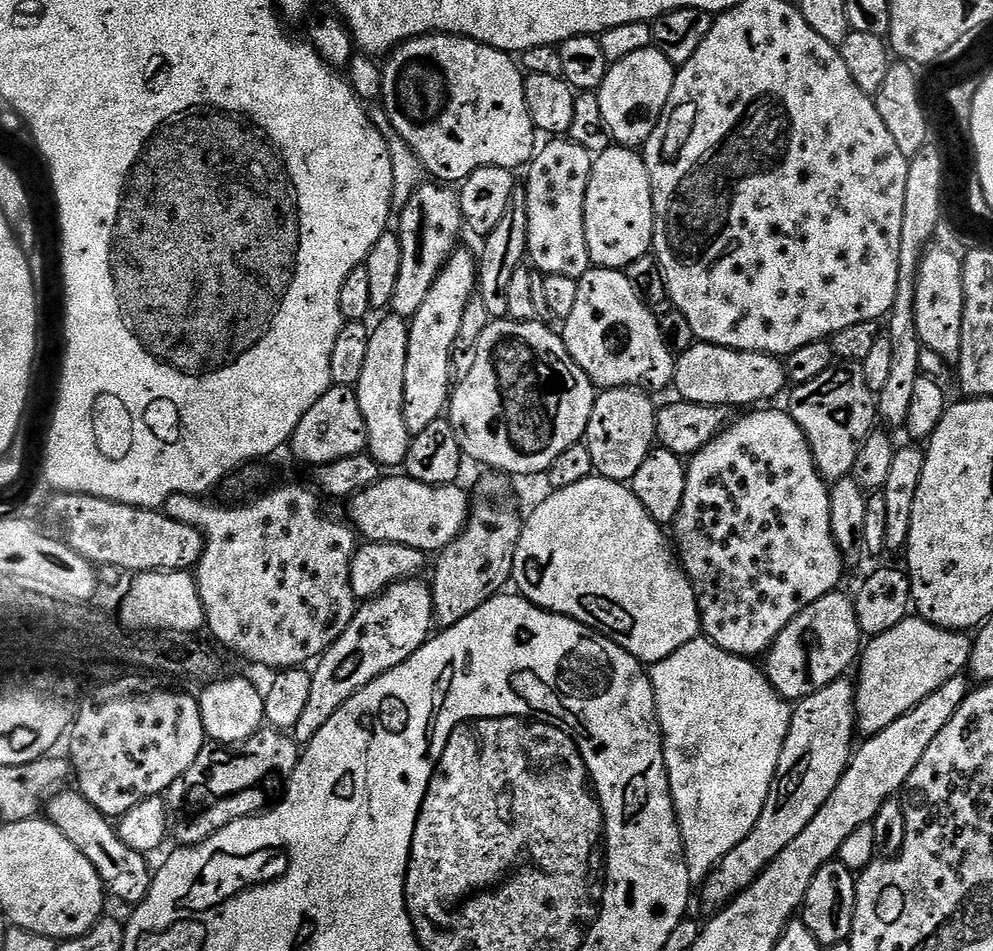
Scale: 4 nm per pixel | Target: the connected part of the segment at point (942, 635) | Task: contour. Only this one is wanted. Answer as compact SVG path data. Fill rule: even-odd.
M916 614L898 622L894 630L871 637L863 645L858 660L860 677L854 680L857 729L865 737L886 730L890 722L898 722L898 718L914 710L918 702L930 698L938 686L946 686L950 678L961 675L972 656L972 641L971 635L939 628Z

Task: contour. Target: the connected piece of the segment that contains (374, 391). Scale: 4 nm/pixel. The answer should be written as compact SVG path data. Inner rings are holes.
M391 314L385 315L385 320L380 320L370 331L370 346L366 350L366 362L362 366L362 378L358 378L355 384L356 397L358 398L358 406L362 406L362 418L366 418L366 434L368 435L368 446L366 449L367 455L373 456L379 462L381 469L396 470L396 468L405 463L408 459L408 451L412 445L413 433L409 432L406 426L406 418L404 417L404 391L406 390L406 354L408 353L408 329L410 327L409 321L402 319L400 316L393 316Z

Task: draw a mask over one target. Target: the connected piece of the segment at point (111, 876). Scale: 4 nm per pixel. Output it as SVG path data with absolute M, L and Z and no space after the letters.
M68 790L57 796L47 805L46 816L54 827L70 838L70 842L74 842L74 846L78 846L78 850L82 850L82 854L86 854L86 858L90 858L94 870L98 870L100 881L111 895L113 892L127 906L140 904L148 897L154 875L153 865L148 865L149 857L138 850L130 850L130 846L122 842L113 821L90 806L79 790Z

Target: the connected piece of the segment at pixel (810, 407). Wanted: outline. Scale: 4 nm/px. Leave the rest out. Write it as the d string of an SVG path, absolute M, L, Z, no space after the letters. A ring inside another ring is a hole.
M840 362L818 374L814 382L795 385L791 391L786 411L802 426L821 478L829 482L849 479L854 462L858 462L858 450L878 424L876 396L866 386L863 367Z

